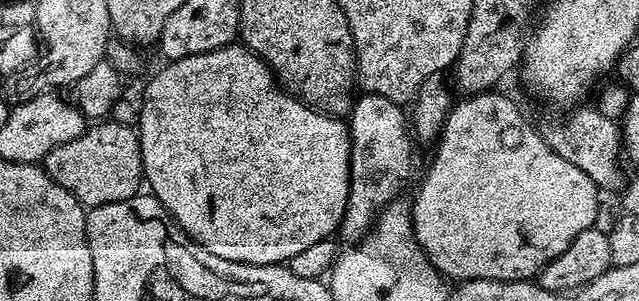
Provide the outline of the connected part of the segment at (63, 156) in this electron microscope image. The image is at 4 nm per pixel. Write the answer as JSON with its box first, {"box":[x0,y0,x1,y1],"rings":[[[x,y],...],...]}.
{"box":[44,122,144,210],"rings":[[[117,122],[95,123],[87,127],[80,138],[72,138],[72,142],[56,146],[46,155],[44,167],[46,173],[87,210],[108,202],[124,202],[139,195],[141,188],[138,187],[144,184],[138,133],[133,127]]]}

